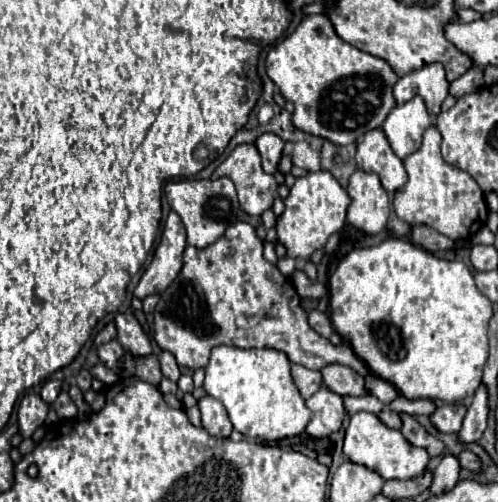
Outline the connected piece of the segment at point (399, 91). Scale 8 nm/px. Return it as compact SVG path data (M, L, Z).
M440 63L426 65L398 79L394 85L394 99L398 105L410 101L414 95L420 95L430 111L430 115L440 113L440 105L448 95L450 83L446 81L444 67Z

